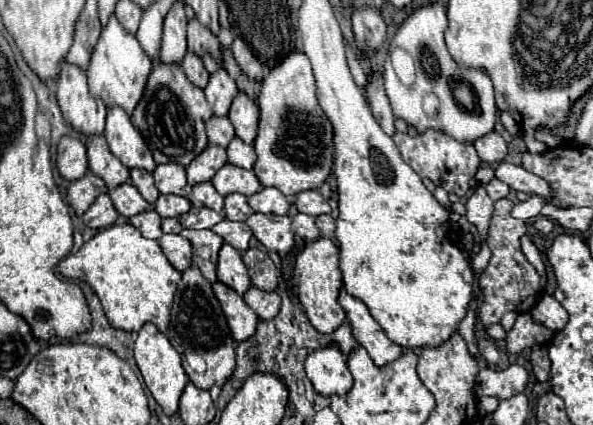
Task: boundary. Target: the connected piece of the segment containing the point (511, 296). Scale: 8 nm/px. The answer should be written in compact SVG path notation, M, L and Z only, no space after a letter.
M509 198L497 200L495 212L493 212L491 224L489 224L487 246L491 248L491 260L479 278L479 286L483 290L483 304L481 304L479 318L485 326L497 324L501 320L501 316L509 310L529 312L541 296L541 292L539 292L541 290L541 276L527 262L525 254L521 252L521 244L519 244L519 238L527 232L525 222L511 218L511 208L513 208L513 202Z

